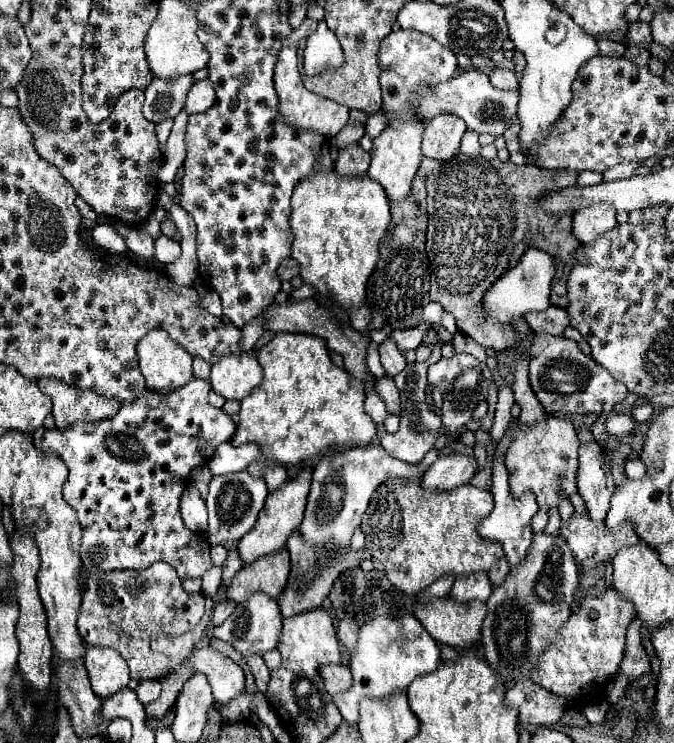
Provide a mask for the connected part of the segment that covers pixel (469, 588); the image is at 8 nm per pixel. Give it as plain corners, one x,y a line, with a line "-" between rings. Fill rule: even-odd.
477,573
471,577
461,577
455,579
451,591
449,591
449,599
453,599
455,603
467,603
471,599
479,599
479,601
487,601
491,597
491,583
487,573

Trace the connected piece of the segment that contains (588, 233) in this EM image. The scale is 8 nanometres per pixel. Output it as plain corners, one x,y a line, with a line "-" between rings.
605,203
573,215
573,235
583,245
593,243
599,235
611,231
615,225
615,211

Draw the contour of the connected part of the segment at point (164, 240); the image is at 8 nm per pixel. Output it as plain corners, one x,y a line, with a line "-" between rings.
159,235
155,239
155,259
159,263
173,263
181,255
181,245
165,235

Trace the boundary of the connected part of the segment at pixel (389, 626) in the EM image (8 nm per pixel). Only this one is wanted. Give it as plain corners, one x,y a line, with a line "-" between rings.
413,615
401,619
373,619
373,623
365,623
365,627
359,629
359,645
349,663
353,687
341,695
335,695
333,701
343,719
349,725
357,725
359,701
363,697
385,699
397,691
405,691
415,677
435,671
441,663
439,643
431,639
427,629

